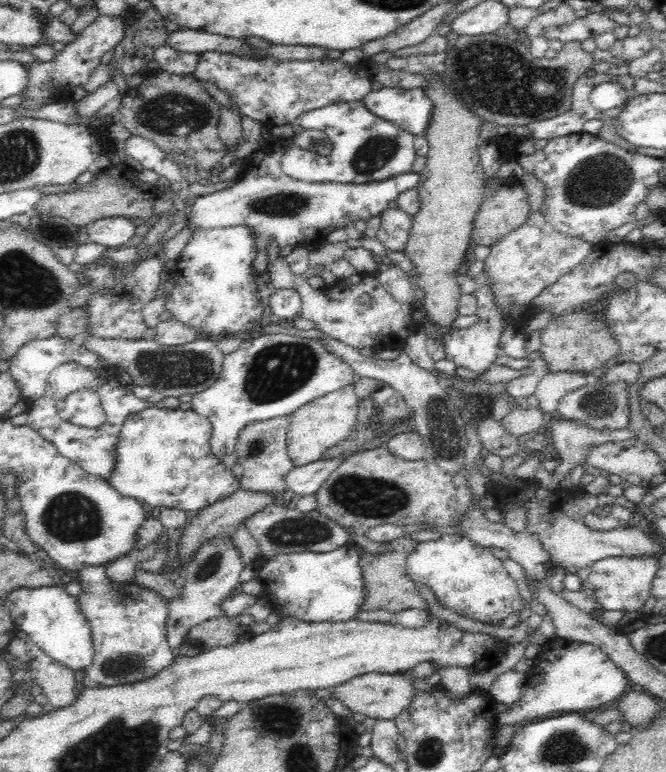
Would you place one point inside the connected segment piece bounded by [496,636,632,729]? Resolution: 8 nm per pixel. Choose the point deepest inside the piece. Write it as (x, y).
(567, 676)

